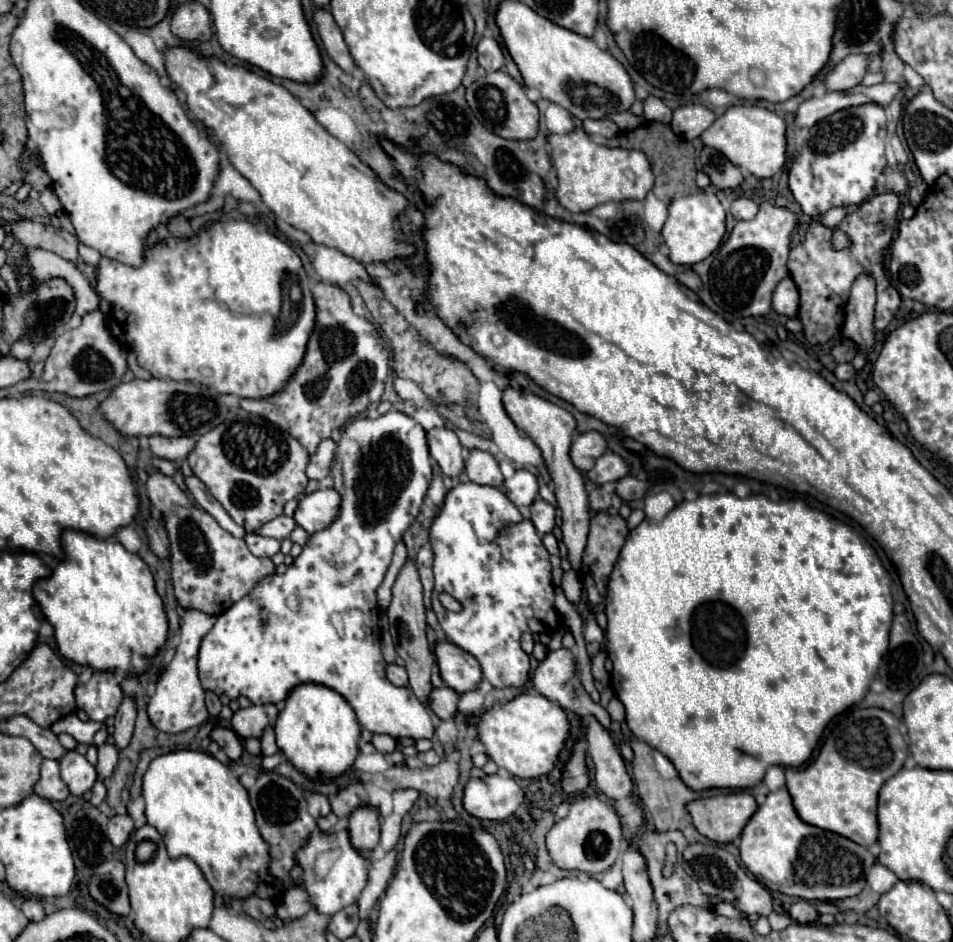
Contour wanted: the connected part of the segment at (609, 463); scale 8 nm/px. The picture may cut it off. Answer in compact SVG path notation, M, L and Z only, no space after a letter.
M605 452L601 458L597 458L593 470L587 472L589 480L593 480L595 484L605 484L605 482L615 482L621 480L623 476L629 474L629 464L625 460L621 460L619 454L615 452Z

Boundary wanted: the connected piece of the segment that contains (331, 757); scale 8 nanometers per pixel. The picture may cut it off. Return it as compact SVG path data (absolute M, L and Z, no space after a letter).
M319 684L297 686L275 722L277 746L285 758L313 782L331 782L333 778L353 770L353 762L359 754L361 726L353 708L341 694Z

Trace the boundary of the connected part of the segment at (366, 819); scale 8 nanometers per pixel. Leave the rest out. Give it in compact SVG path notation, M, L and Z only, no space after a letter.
M373 806L357 808L349 816L349 840L361 854L371 854L379 844L379 814Z

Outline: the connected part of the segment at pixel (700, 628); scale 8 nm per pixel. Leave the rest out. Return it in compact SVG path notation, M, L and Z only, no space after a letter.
M727 492L699 496L691 502L683 500L663 520L657 522L645 518L635 530L631 530L609 576L605 614L607 650L613 662L611 686L625 706L629 730L639 740L665 754L691 790L753 788L763 780L767 768L773 764L785 768L799 768L805 764L811 758L825 726L837 714L865 698L889 646L893 598L891 578L885 572L879 556L871 544L847 524L837 522L825 512L809 508L801 500L773 502L767 496L737 498L735 494Z

